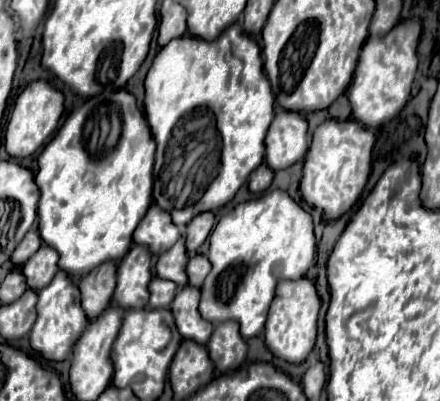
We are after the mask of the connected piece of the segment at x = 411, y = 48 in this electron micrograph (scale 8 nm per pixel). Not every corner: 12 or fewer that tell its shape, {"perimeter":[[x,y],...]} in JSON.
{"perimeter":[[419,17],[367,37],[347,89],[353,119],[379,127],[409,99]]}

